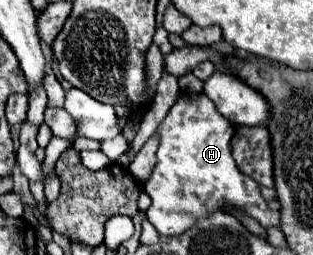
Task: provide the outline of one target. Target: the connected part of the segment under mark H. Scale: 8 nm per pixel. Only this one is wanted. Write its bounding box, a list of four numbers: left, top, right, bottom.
[146,93,280,235]

